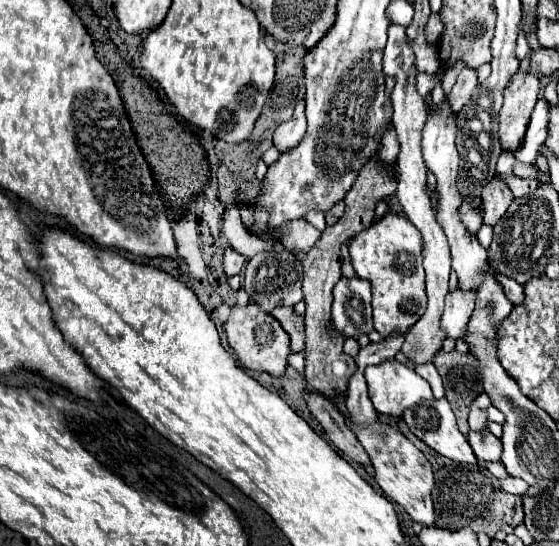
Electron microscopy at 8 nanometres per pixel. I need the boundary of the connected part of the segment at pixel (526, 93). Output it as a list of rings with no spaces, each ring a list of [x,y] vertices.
[[[521,68],[511,78],[503,96],[505,102],[499,112],[499,144],[503,150],[511,152],[517,150],[517,146],[521,146],[521,138],[525,138],[525,130],[539,96],[539,78]]]

